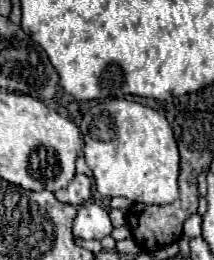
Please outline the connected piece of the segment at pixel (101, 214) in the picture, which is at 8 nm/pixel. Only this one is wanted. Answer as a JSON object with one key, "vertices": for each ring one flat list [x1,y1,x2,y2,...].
{"vertices":[[94,202,80,204,76,218,72,222,72,232,76,238,82,238,82,240,92,240,92,238,102,240,112,232,108,212]]}

